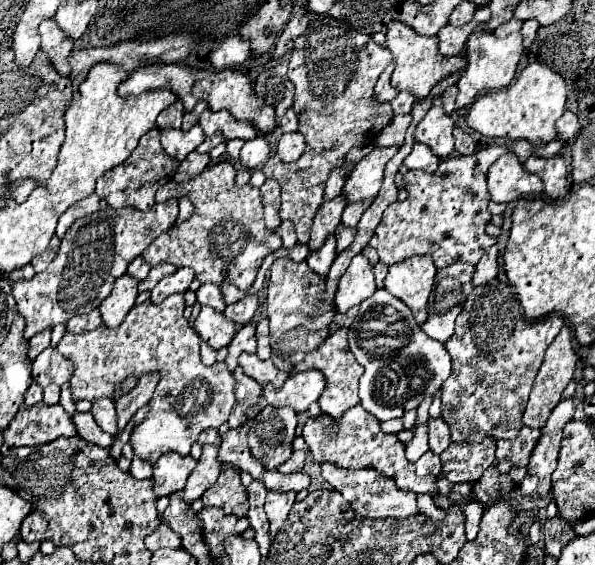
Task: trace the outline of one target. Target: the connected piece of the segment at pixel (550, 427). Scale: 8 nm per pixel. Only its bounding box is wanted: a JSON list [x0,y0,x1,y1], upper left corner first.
[527,398,575,498]

